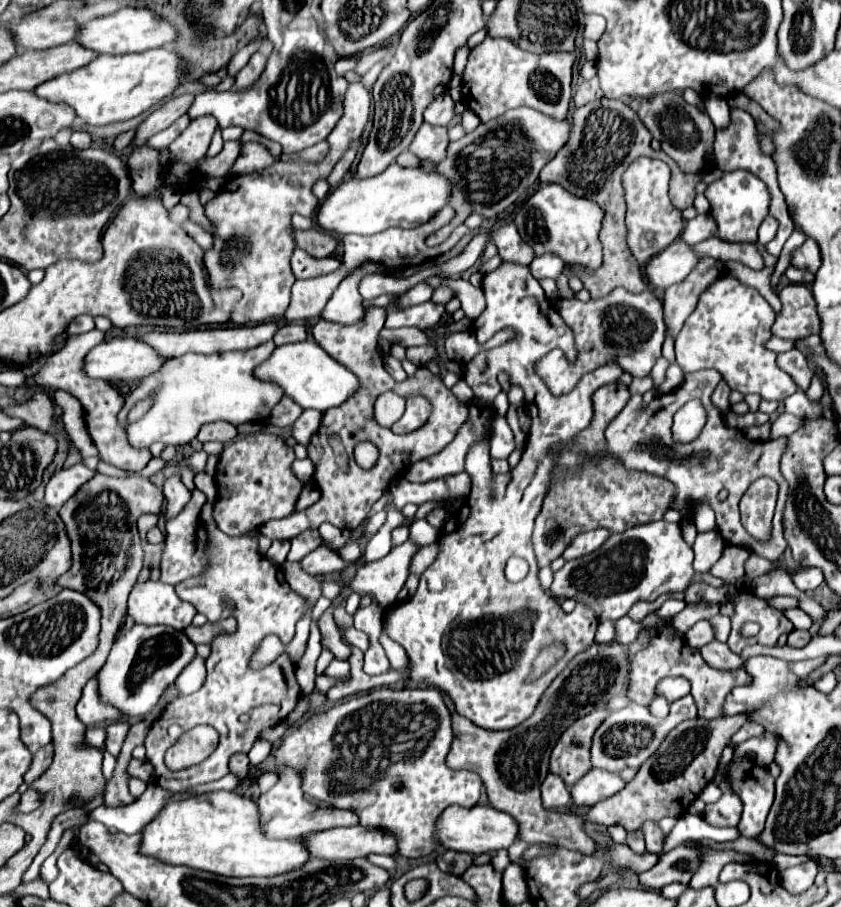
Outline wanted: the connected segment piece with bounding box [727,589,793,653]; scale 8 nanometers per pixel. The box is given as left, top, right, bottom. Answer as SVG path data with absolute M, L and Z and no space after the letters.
M749 589L739 591L735 603L735 615L731 617L731 635L727 645L733 653L741 653L745 645L753 645L753 637L743 637L741 627L745 623L757 623L761 631L757 633L757 643L773 647L783 633L793 631L793 625L777 609L771 609L763 599L749 593Z

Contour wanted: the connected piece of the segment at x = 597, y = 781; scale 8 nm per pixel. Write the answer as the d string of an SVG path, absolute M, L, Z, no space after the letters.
M591 769L581 781L571 787L571 797L579 807L593 807L595 803L619 793L625 785L627 783L617 773Z

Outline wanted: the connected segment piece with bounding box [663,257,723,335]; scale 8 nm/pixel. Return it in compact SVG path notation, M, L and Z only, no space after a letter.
M711 257L703 259L687 279L683 279L677 285L667 287L663 311L665 311L665 323L667 331L671 335L677 335L683 321L695 311L699 303L699 295L723 273L723 263L715 261Z

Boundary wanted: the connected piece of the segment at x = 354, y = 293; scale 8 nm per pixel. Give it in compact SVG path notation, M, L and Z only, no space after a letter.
M369 263L369 265L355 269L349 277L345 277L343 283L337 287L337 291L331 295L331 299L327 301L325 309L321 311L321 317L325 321L343 323L343 325L357 323L365 311L363 309L363 297L359 293L359 283L363 277L373 275L373 273L385 273L385 269Z

